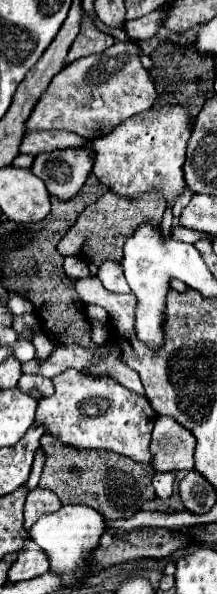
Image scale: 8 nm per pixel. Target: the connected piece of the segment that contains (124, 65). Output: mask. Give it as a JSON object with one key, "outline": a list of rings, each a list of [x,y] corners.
{"outline":[[[116,42],[104,54],[92,54],[64,66],[34,106],[26,120],[26,132],[68,130],[96,140],[130,116],[152,108],[155,100],[156,88],[138,58],[138,48],[130,42]]]}

